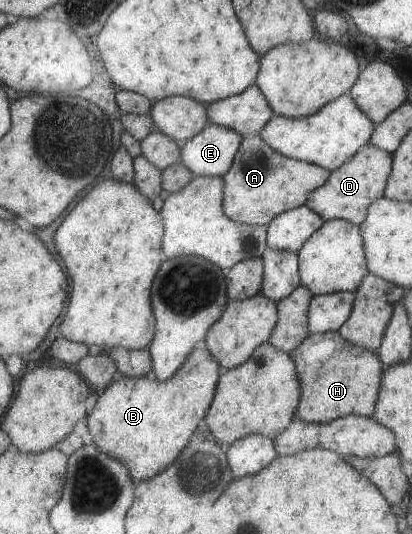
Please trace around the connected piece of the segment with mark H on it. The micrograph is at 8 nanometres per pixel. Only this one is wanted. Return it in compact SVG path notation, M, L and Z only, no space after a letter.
M328 331L322 334L309 333L309 336L296 349L289 352L289 355L296 363L301 383L301 400L297 406L296 417L304 422L324 424L346 415L373 416L381 383L381 372L384 369L375 352L350 344L338 334L338 331Z

